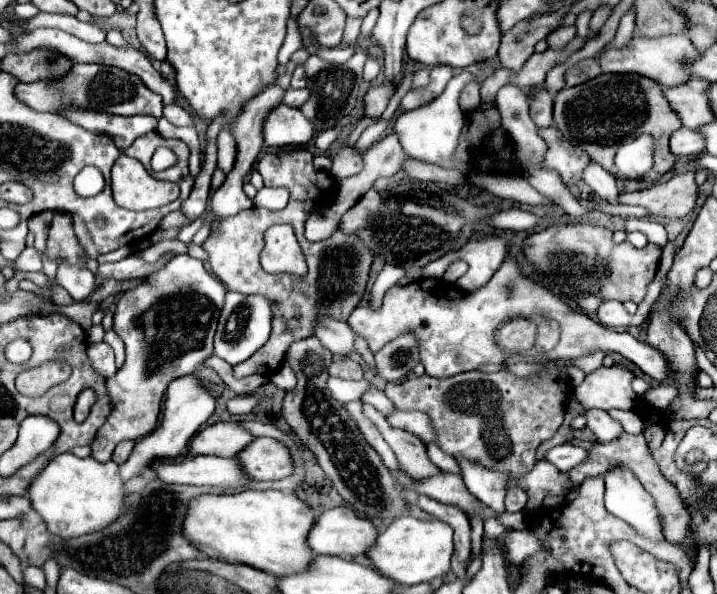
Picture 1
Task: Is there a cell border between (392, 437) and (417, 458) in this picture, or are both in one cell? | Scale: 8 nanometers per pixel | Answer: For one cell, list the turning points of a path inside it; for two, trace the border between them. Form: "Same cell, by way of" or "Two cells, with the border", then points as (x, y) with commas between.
Same cell, by way of (404, 451)

